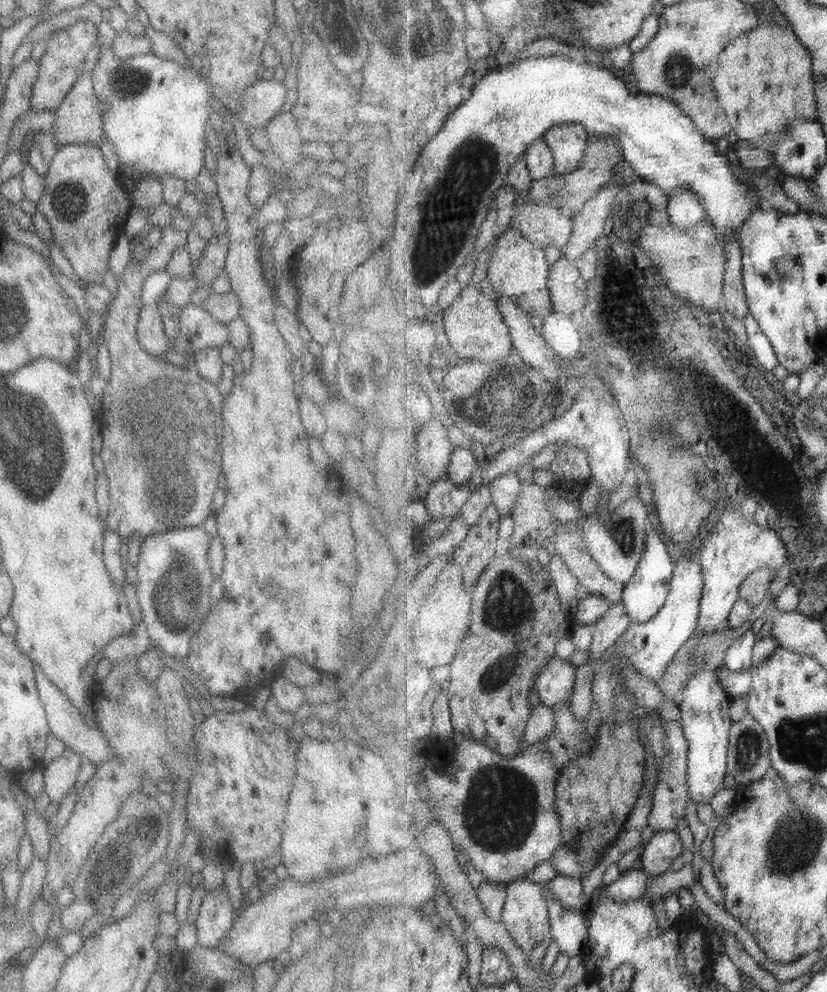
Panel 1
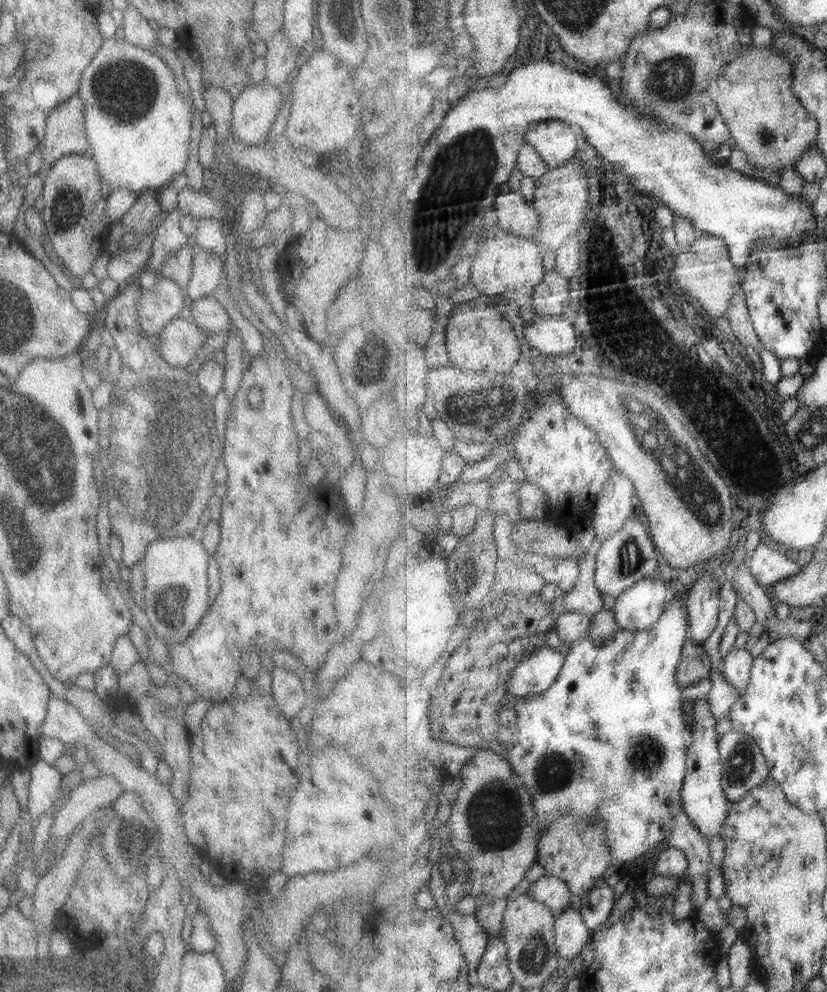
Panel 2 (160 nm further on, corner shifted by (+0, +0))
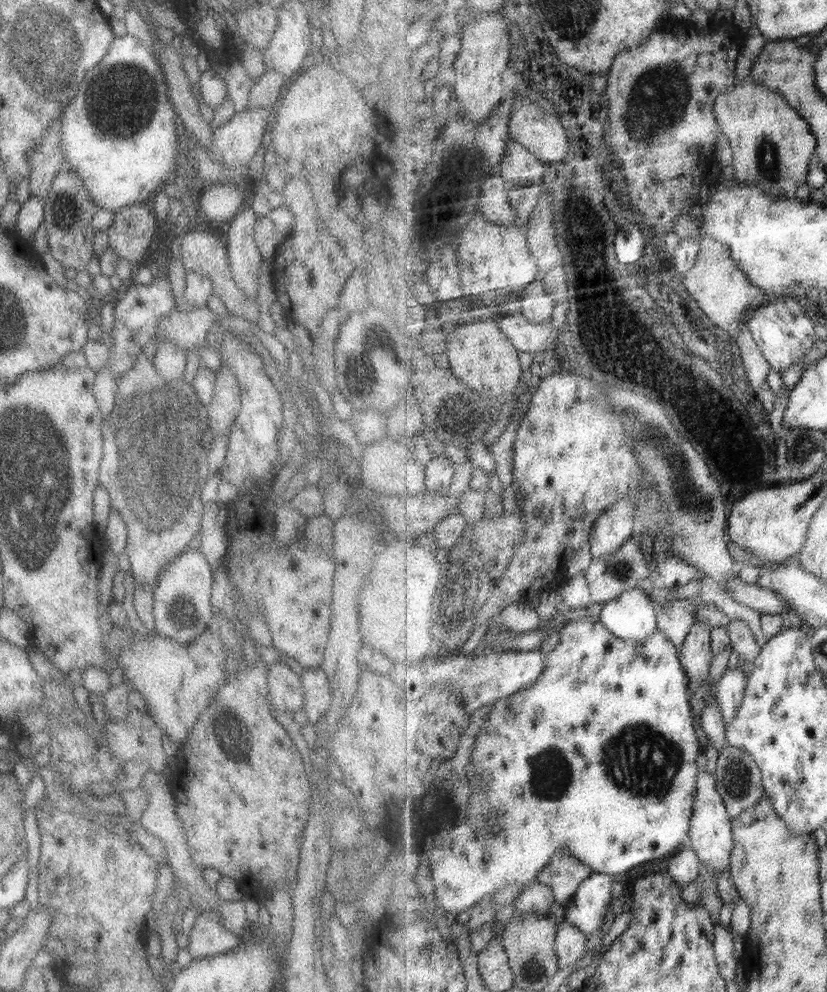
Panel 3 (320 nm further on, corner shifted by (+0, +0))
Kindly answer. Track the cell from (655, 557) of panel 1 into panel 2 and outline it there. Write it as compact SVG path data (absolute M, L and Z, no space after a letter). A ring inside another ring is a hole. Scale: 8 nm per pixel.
M658 576L646 578L616 598L615 620L621 629L631 632L651 630L674 597L675 593Z

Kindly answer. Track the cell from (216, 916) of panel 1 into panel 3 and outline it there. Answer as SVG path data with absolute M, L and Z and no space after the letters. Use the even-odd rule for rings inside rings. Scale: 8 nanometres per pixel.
M199 913L188 932L187 953L194 960L235 950L241 940L226 928L213 913Z

